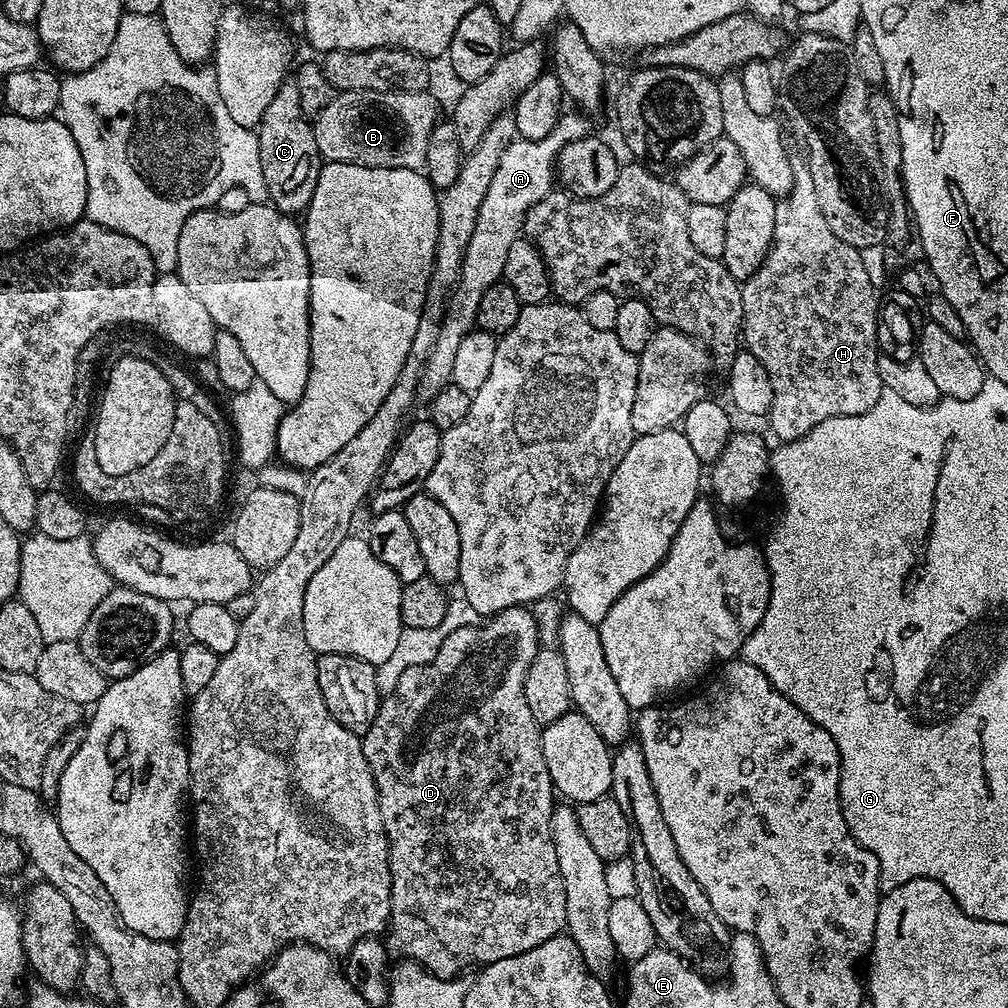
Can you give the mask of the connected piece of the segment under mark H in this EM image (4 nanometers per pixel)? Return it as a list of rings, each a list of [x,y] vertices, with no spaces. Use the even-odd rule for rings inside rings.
[[[793,159],[792,174],[792,189],[774,210],[772,248],[762,266],[749,280],[743,281],[740,289],[744,311],[742,344],[758,358],[758,362],[762,362],[762,366],[766,366],[770,390],[774,390],[774,402],[766,423],[780,442],[802,438],[814,430],[818,422],[826,422],[826,418],[862,414],[870,410],[885,391],[878,374],[881,353],[876,343],[876,315],[880,301],[878,291],[872,285],[872,276],[860,257],[863,256],[861,249],[842,242],[842,238],[826,226],[822,206],[818,206],[818,194],[814,194],[814,178],[810,178],[810,170],[803,159]]]

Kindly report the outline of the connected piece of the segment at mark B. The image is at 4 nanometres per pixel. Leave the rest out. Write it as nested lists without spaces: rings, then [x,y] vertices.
[[[431,91],[423,92],[341,92],[322,110],[312,121],[312,133],[314,142],[318,142],[318,150],[325,161],[346,162],[354,166],[370,166],[371,168],[415,168],[423,169],[426,158],[426,142],[430,142],[430,134],[434,126],[441,119],[440,108],[436,105],[436,100],[431,96]]]

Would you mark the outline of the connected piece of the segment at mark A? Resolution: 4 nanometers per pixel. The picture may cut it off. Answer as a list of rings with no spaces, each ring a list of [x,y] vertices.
[[[576,110],[565,111],[554,130],[546,134],[546,138],[517,138],[506,146],[498,162],[498,170],[494,170],[494,178],[490,178],[490,190],[486,190],[486,198],[482,198],[482,206],[478,210],[470,242],[462,258],[462,270],[452,295],[446,301],[444,318],[436,332],[436,341],[428,351],[424,367],[420,370],[418,392],[421,397],[431,398],[450,383],[454,370],[454,353],[457,352],[458,342],[462,342],[464,335],[476,328],[478,302],[482,302],[482,294],[486,294],[490,286],[501,283],[506,254],[510,251],[510,246],[514,246],[514,242],[521,239],[528,211],[554,190],[554,181],[557,179],[556,155],[570,142],[589,135],[590,128],[579,115],[583,116]]]

